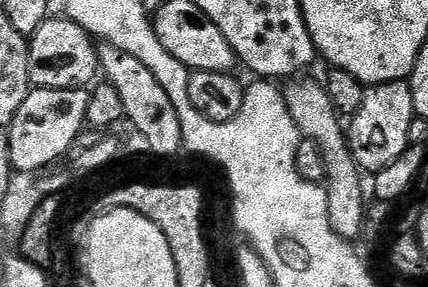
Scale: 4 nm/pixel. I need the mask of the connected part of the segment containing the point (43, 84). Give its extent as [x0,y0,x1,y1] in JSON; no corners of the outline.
[29,16,100,89]

